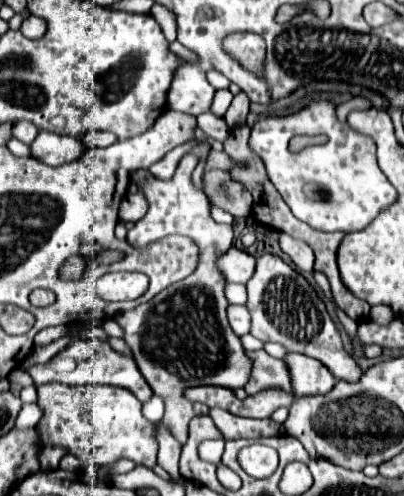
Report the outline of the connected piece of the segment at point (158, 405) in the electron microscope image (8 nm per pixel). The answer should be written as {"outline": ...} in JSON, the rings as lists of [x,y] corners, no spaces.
{"outline":[[[152,394],[152,398],[144,404],[142,414],[150,420],[150,422],[158,422],[164,416],[164,400],[160,400],[158,394]]]}

